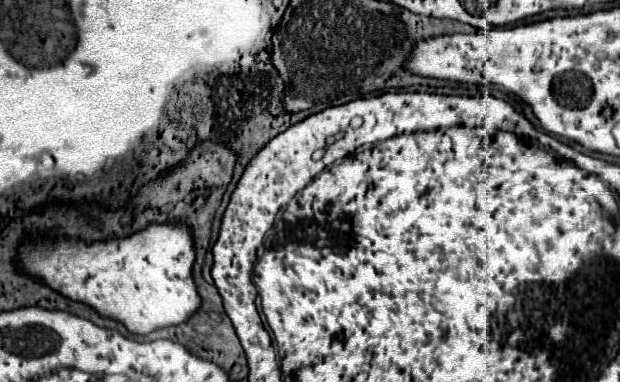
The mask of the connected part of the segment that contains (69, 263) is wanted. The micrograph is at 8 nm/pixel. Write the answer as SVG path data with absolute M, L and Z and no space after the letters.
M184 224L148 226L130 238L96 242L92 246L76 240L42 240L24 244L18 258L26 272L44 280L56 292L90 304L102 316L124 322L136 334L180 324L200 306L192 280L192 234Z

